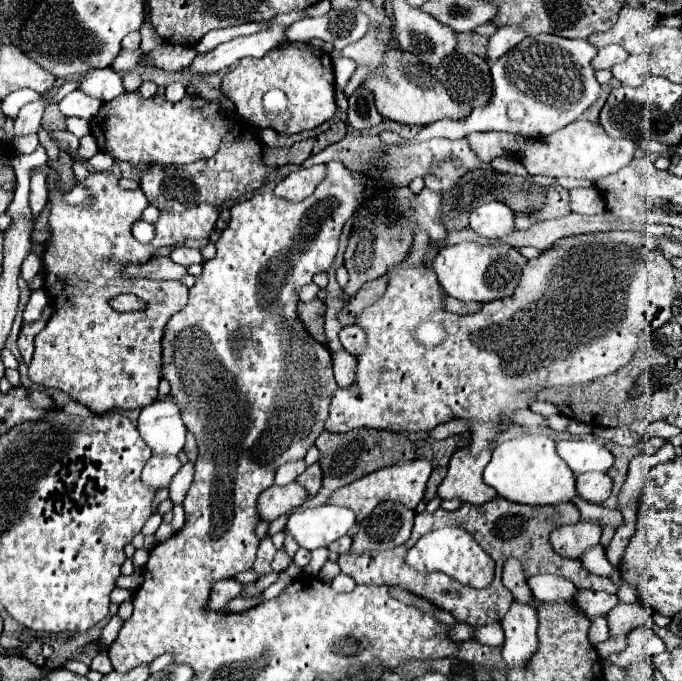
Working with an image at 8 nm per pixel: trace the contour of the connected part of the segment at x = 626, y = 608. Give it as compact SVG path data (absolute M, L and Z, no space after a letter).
M640 601L634 603L618 603L608 615L608 629L610 637L618 635L628 635L632 629L644 625L650 617L650 609L646 605L640 605Z

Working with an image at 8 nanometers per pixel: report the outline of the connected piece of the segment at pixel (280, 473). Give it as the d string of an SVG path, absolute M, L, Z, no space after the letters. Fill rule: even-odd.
M302 459L282 465L282 467L276 471L276 485L288 485L288 483L292 483L300 473L304 473L304 469L306 469L306 465L304 465Z

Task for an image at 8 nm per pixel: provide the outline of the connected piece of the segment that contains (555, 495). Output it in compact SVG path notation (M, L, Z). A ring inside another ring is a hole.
M524 433L498 443L484 469L484 481L494 487L500 497L524 505L558 505L576 497L576 477L572 469L558 457L556 441L540 433Z

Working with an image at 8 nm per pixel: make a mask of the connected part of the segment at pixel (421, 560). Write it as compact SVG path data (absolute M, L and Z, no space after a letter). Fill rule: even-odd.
M442 527L420 537L416 545L406 553L406 565L424 573L442 571L470 587L486 587L494 579L494 559L472 539L468 531L460 527Z

